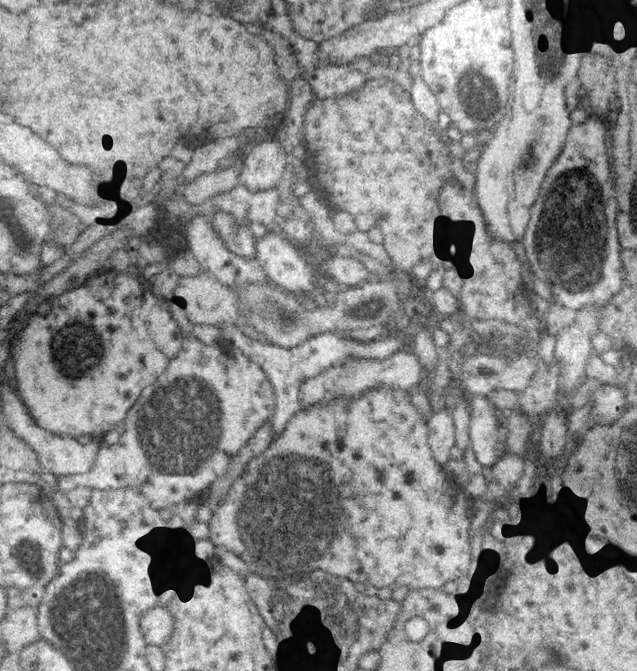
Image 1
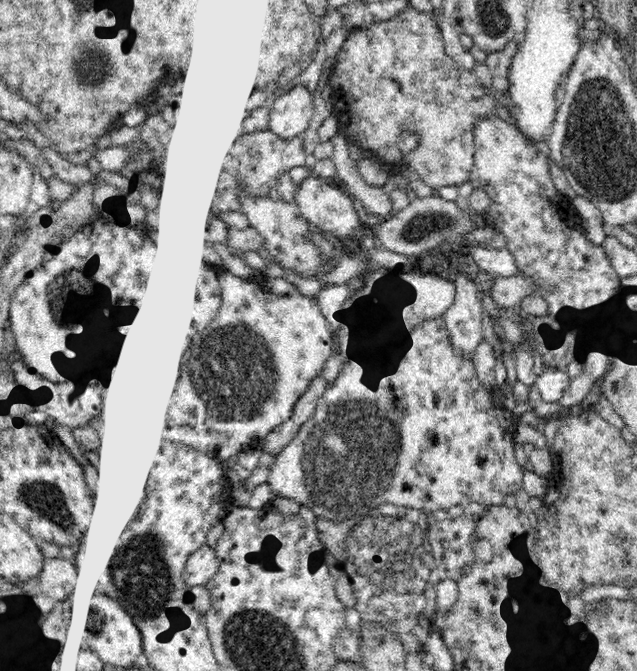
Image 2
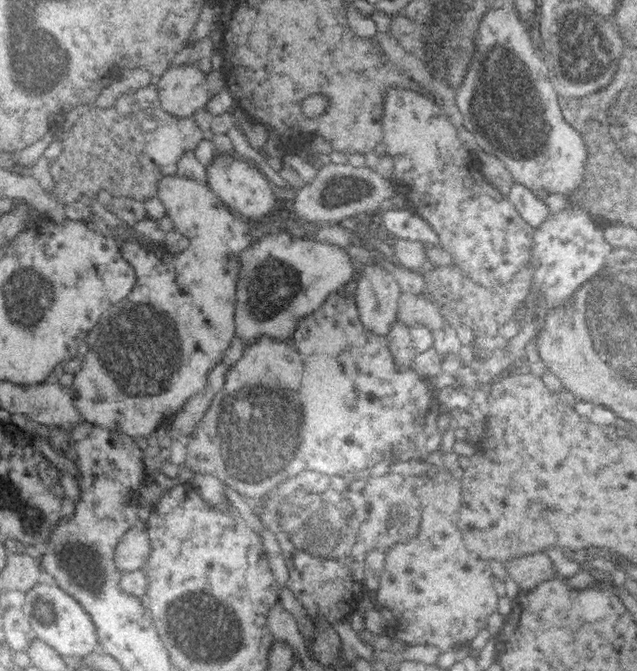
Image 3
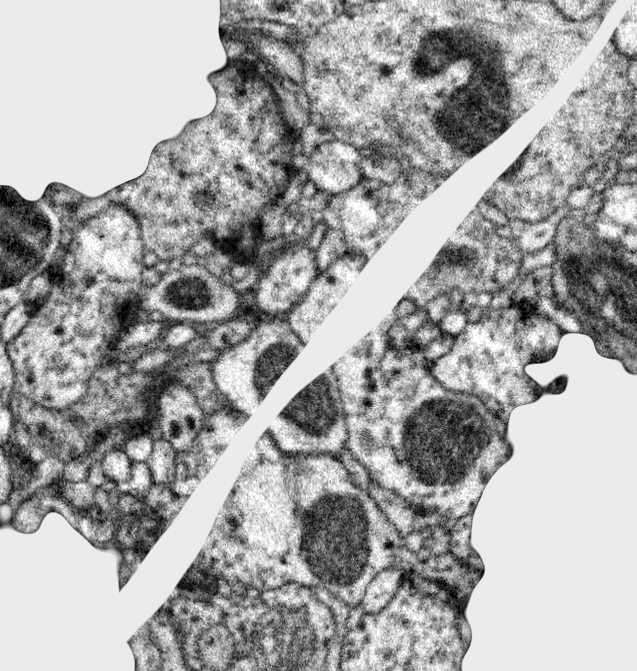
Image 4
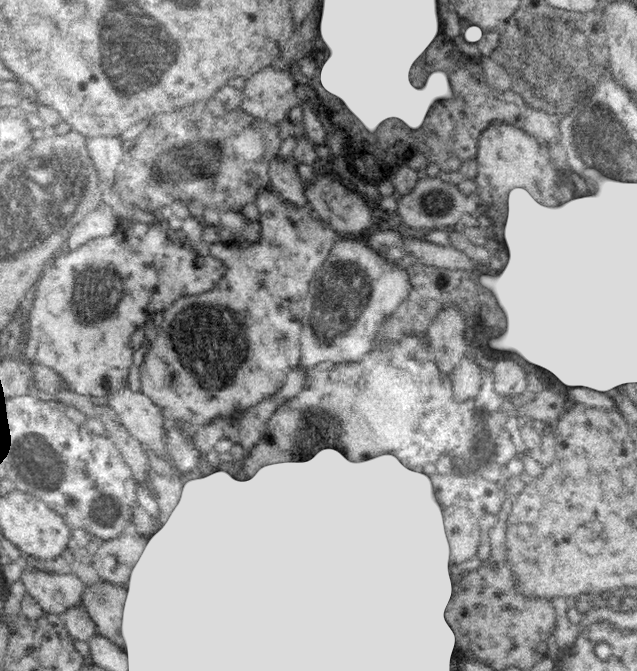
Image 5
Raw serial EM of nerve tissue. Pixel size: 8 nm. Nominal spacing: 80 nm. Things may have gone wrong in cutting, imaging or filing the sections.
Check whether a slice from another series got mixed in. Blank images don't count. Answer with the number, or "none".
none

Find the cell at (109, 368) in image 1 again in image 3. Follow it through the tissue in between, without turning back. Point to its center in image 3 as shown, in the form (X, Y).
(28, 312)

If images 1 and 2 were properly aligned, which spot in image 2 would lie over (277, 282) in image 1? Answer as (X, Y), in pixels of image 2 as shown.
(312, 217)

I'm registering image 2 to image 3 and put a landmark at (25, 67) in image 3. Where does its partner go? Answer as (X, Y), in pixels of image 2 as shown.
(81, 72)

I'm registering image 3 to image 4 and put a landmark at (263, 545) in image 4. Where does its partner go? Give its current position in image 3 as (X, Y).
(331, 428)

